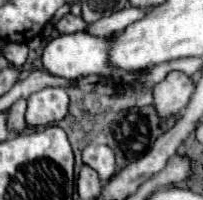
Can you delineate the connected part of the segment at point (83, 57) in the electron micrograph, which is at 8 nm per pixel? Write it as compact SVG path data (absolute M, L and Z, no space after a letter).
M76 32L76 34L66 34L66 36L58 36L54 40L48 42L48 46L44 48L42 54L42 66L56 76L64 76L70 80L82 78L86 74L102 74L102 76L114 76L114 78L124 78L124 80L134 80L136 72L124 72L118 68L112 68L108 64L108 50L112 46L112 40L108 38L96 38L90 36L88 32Z

